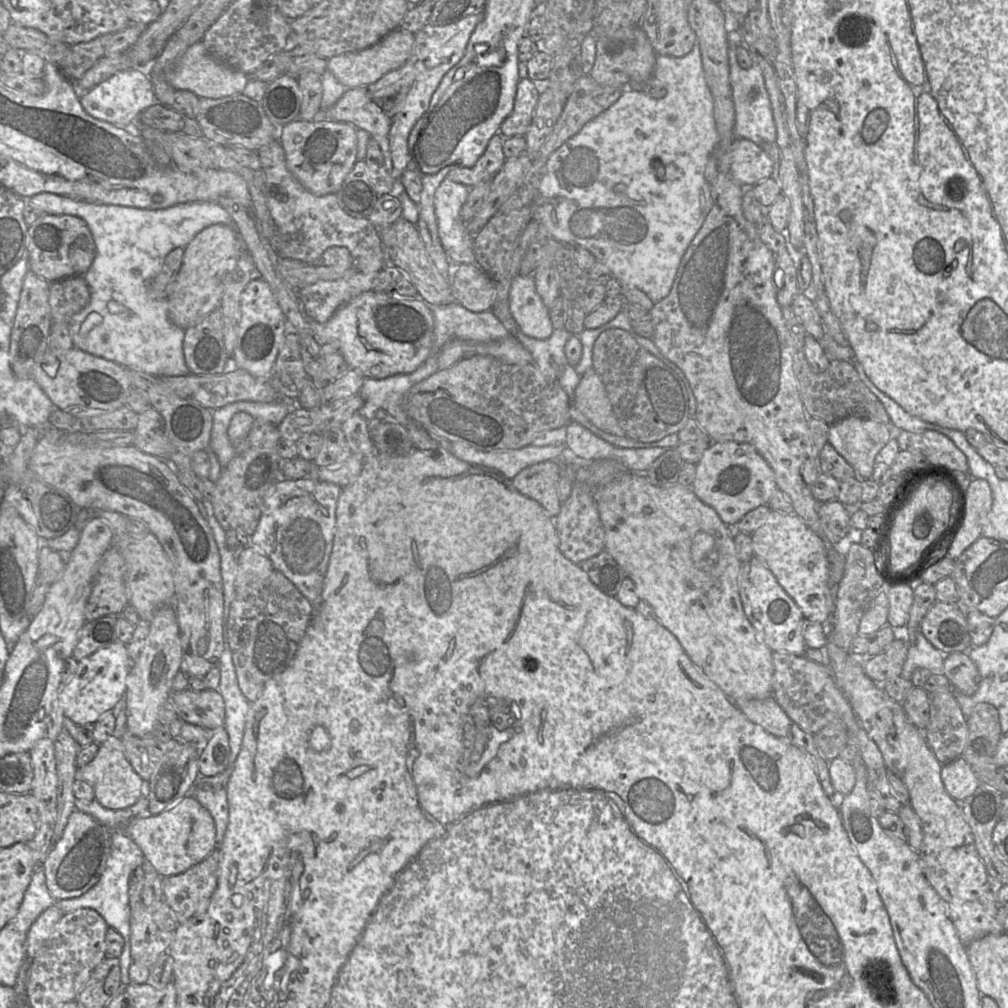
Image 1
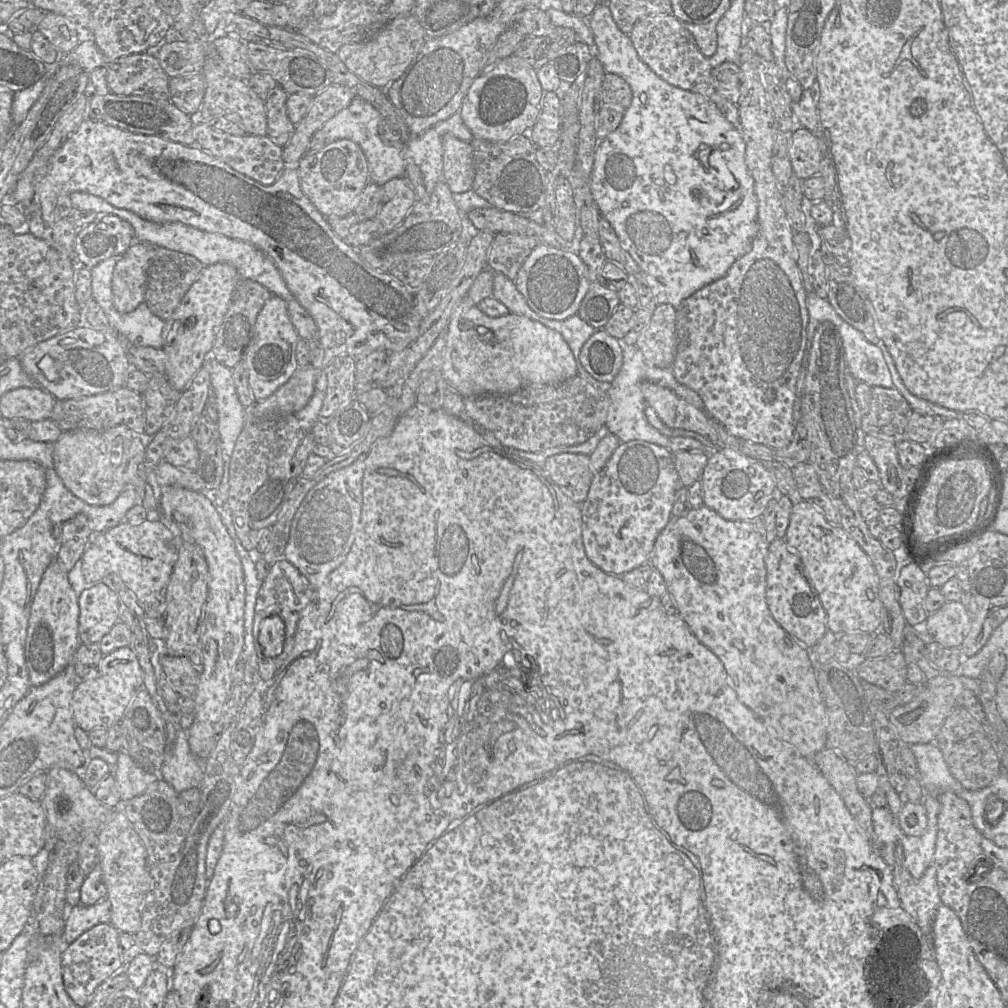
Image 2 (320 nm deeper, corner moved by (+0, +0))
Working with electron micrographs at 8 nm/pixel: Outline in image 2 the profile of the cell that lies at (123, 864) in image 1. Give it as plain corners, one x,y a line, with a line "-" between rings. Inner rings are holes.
107,897
102,901
85,906
78,904
68,908
63,931
65,944
73,943
84,932
101,923
110,923
111,904

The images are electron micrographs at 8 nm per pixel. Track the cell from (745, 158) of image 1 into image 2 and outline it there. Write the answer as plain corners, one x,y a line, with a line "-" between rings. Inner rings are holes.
798,128
792,132
788,155
796,177
806,179
819,175
826,155
826,143
810,130

